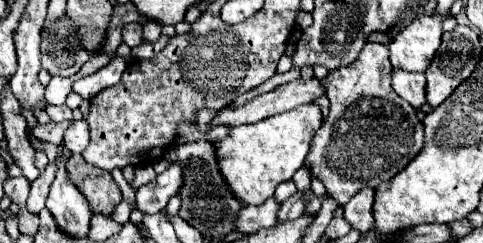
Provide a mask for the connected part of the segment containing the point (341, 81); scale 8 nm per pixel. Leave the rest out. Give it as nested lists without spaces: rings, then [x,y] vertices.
[[[366,44],[360,56],[324,78],[330,114],[318,128],[306,164],[318,176],[326,192],[342,206],[364,186],[378,188],[406,168],[424,148],[424,126],[410,104],[404,104],[392,88],[388,44]]]

